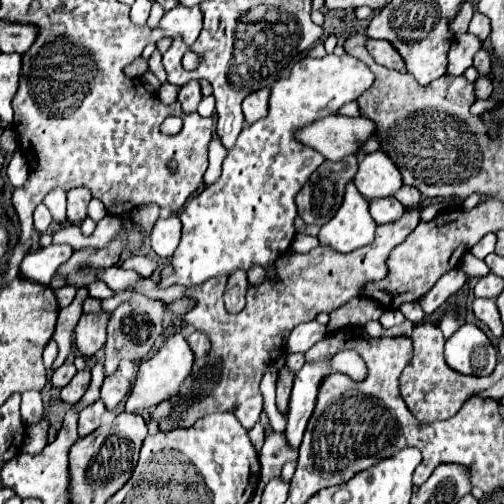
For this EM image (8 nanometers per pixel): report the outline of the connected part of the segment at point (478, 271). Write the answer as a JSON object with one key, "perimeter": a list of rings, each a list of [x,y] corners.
{"perimeter":[[[466,252],[463,255],[460,268],[468,277],[473,278],[481,278],[490,272],[490,268],[484,262],[484,260],[477,259],[471,252]]]}

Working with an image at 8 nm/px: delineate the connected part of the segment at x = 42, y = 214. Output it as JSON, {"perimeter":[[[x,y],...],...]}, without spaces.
{"perimeter":[[[44,205],[44,210],[35,210],[33,214],[35,229],[39,232],[46,232],[53,217],[48,208]]]}

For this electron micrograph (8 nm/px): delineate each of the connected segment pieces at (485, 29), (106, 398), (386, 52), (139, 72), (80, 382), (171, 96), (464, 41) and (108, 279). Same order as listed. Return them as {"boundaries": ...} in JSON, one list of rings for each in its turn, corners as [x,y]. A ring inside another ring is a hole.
{"boundaries":[[[[475,12],[475,14],[473,14],[473,20],[471,20],[471,24],[469,24],[469,32],[475,34],[475,36],[479,36],[481,40],[487,40],[489,30],[491,30],[491,26],[489,26],[487,16]]],[[[121,372],[107,376],[103,386],[101,386],[101,400],[107,406],[107,410],[117,408],[121,404],[121,400],[127,396],[129,388],[131,388],[131,382]]],[[[369,40],[367,50],[375,58],[377,64],[383,64],[385,68],[393,68],[399,72],[405,72],[405,60],[397,52],[397,48],[389,40]]],[[[139,57],[132,64],[124,69],[124,73],[130,79],[141,77],[148,70],[148,62]]],[[[85,368],[85,370],[79,370],[77,376],[61,390],[61,400],[67,402],[67,404],[77,404],[85,390],[89,388],[89,382],[91,382],[91,372]]],[[[163,84],[161,86],[161,90],[159,90],[159,100],[163,102],[163,104],[173,104],[173,102],[177,102],[177,94],[179,94],[179,86],[173,86],[173,84]]],[[[455,38],[449,50],[449,64],[447,64],[447,74],[451,76],[461,76],[465,68],[473,64],[473,56],[481,50],[483,42],[477,38]]],[[[111,266],[111,268],[107,268],[107,270],[101,272],[99,280],[103,280],[111,290],[121,292],[121,290],[133,288],[133,284],[137,284],[137,282],[143,280],[143,276],[137,274],[135,270],[123,270],[123,268]]]]}

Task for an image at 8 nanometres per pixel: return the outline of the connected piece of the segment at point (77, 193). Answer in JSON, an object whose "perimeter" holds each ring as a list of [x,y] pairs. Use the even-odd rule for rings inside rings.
{"perimeter":[[[85,187],[67,192],[67,222],[81,224],[87,217],[89,202],[91,202],[91,192],[87,192]]]}

